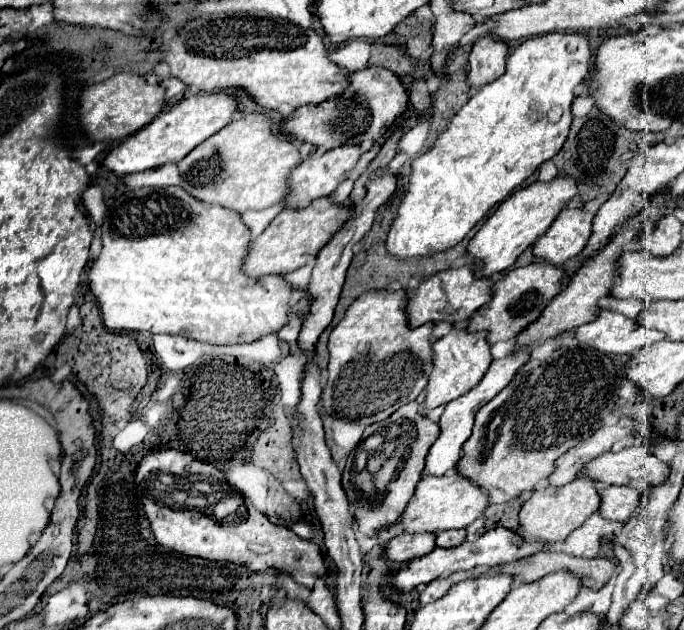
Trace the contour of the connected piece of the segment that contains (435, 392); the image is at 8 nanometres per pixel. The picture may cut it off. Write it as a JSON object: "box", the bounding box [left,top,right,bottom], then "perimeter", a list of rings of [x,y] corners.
{"box":[423,328,491,410],"perimeter":[[[453,328],[447,336],[437,340],[433,344],[433,370],[427,380],[425,388],[425,402],[423,408],[431,410],[441,404],[449,404],[451,400],[459,398],[461,394],[469,392],[487,372],[491,364],[491,346],[485,342],[485,332],[475,332],[467,334],[465,328]]]}

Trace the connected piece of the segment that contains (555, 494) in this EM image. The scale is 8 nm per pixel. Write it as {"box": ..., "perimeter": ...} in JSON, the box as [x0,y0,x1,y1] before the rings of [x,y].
{"box":[519,478,601,546],"perimeter":[[[577,478],[567,486],[553,490],[551,486],[533,492],[533,496],[523,504],[519,512],[519,536],[527,542],[543,542],[547,546],[561,544],[569,532],[579,528],[591,514],[597,512],[601,504],[601,496],[597,494],[597,484],[589,482],[587,478]]]}

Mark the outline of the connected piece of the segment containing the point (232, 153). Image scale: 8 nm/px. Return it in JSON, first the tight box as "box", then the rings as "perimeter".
{"box":[177,114,301,214],"perimeter":[[[245,114],[245,116],[233,118],[223,130],[219,130],[217,134],[201,142],[177,164],[179,176],[181,176],[179,186],[201,202],[219,204],[239,214],[247,210],[263,210],[263,208],[275,206],[277,202],[281,202],[281,198],[285,198],[287,178],[299,162],[301,162],[299,148],[289,140],[289,136],[279,134],[275,122],[271,122],[265,114]]]}

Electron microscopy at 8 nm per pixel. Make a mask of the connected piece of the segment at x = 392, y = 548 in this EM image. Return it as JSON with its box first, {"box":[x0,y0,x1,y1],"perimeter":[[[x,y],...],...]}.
{"box":[383,532,435,562],"perimeter":[[[429,532],[423,534],[399,534],[395,538],[389,540],[389,544],[385,544],[383,548],[383,558],[387,556],[387,560],[391,562],[409,562],[413,558],[421,558],[423,554],[429,554],[435,546],[433,546],[433,536]]]}

